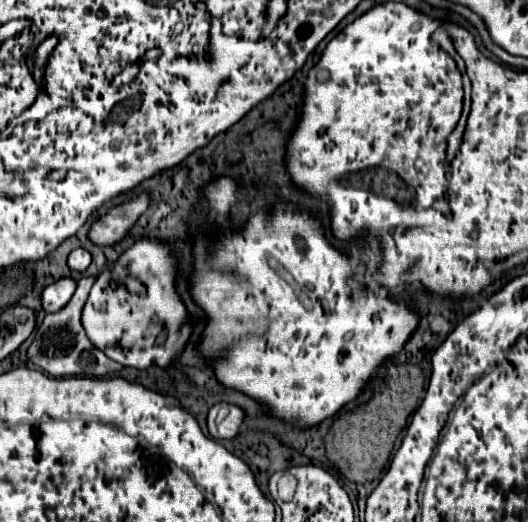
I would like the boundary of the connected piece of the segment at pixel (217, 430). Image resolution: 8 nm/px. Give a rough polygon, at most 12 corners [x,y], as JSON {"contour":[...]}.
{"contour":[[223,403],[209,409],[207,429],[213,439],[233,439],[243,423],[243,411],[229,405],[229,415],[215,423]]}

